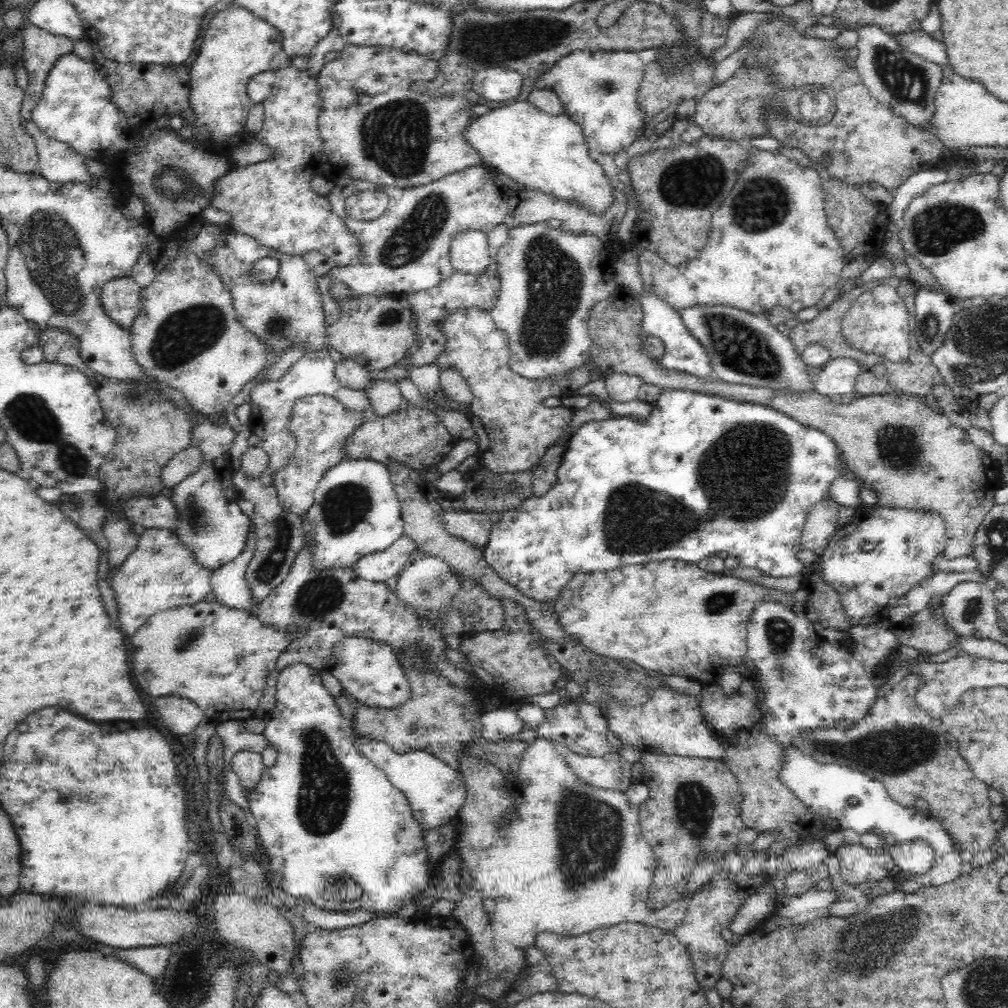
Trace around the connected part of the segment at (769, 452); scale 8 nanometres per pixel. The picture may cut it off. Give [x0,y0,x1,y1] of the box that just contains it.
[483,388,878,605]

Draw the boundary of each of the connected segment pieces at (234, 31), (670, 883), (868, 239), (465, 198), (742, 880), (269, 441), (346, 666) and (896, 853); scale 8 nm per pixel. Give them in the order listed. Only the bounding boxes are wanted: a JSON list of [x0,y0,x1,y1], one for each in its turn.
[[189,5,292,142],[639,751,746,911],[776,147,890,263],[318,161,510,325],[671,870,769,988],[246,346,377,487],[325,638,411,709],[885,840,935,873]]

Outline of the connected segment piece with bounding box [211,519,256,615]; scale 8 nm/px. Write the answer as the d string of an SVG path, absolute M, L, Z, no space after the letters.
M250 520L250 529L246 534L246 545L236 559L217 568L211 574L211 588L213 594L218 599L218 603L230 608L243 610L248 615L252 615L252 593L249 584L246 582L246 569L251 558L254 556L256 548L255 524Z

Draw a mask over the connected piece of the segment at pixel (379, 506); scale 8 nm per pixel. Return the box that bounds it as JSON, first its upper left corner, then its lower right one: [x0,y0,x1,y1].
[306,458,403,570]

